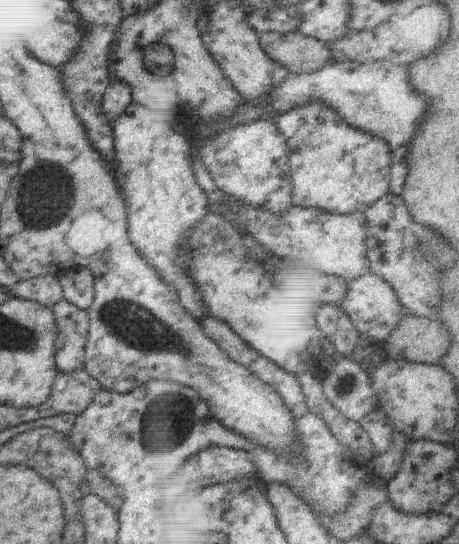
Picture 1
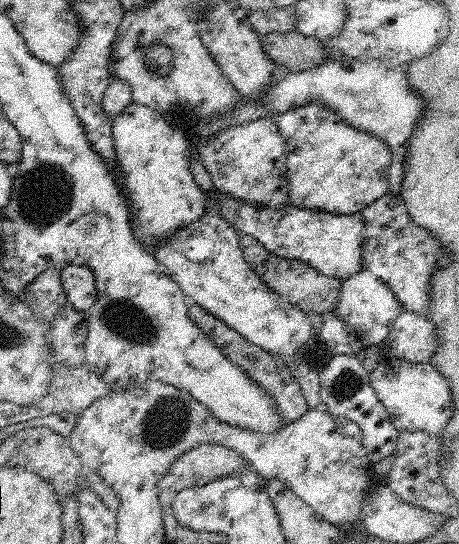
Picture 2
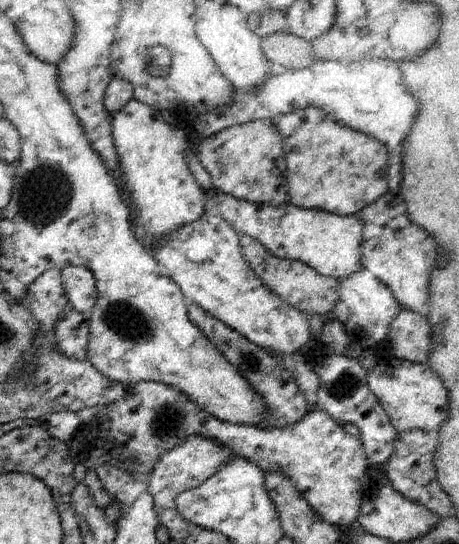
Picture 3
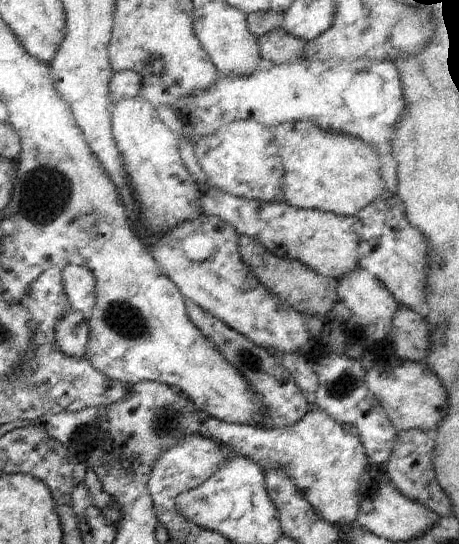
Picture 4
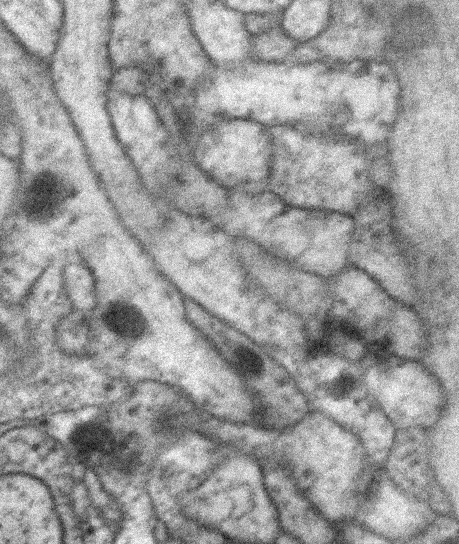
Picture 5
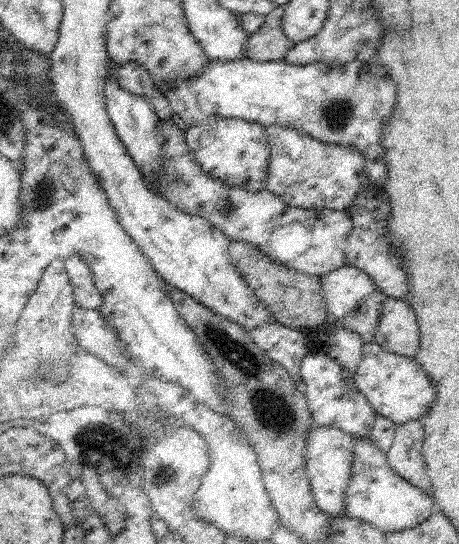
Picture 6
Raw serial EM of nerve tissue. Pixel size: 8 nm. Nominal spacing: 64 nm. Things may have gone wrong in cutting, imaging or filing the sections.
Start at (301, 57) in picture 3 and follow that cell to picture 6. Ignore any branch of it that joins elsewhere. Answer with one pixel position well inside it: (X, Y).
(271, 45)

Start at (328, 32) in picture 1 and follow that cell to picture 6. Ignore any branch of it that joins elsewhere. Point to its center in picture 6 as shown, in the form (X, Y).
(306, 17)

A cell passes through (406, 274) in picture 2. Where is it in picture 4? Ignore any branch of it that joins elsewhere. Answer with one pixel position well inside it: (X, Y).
(395, 253)

